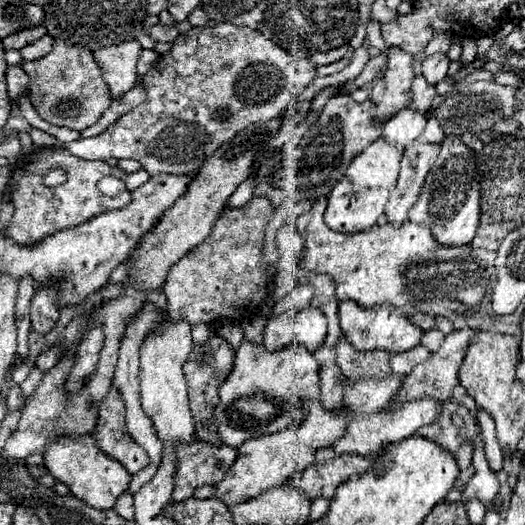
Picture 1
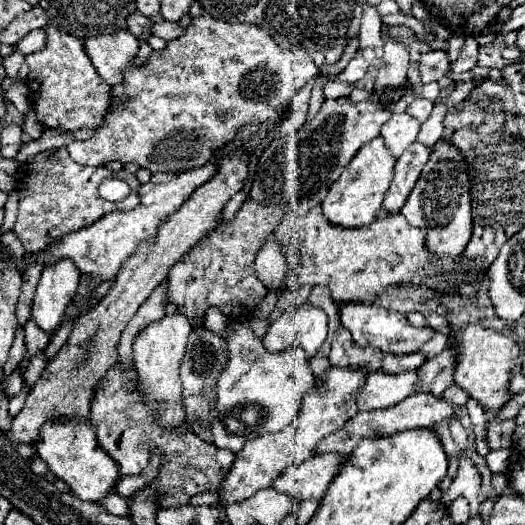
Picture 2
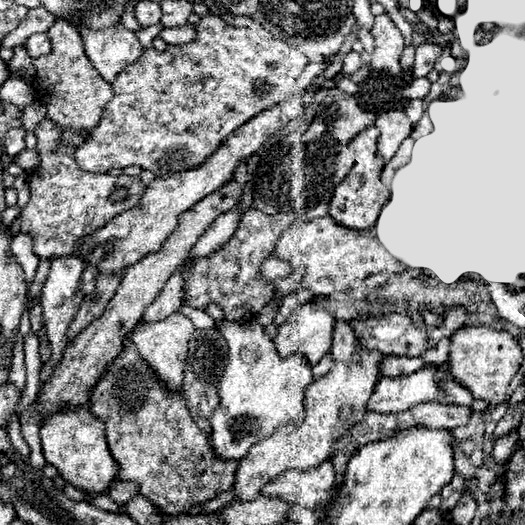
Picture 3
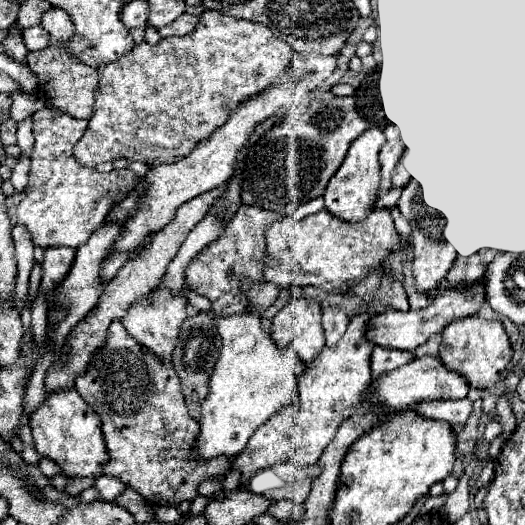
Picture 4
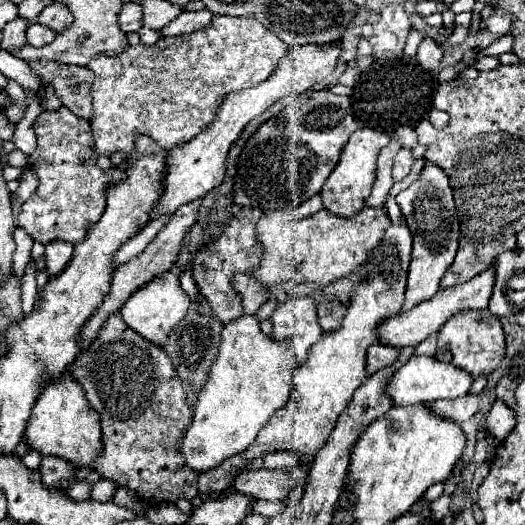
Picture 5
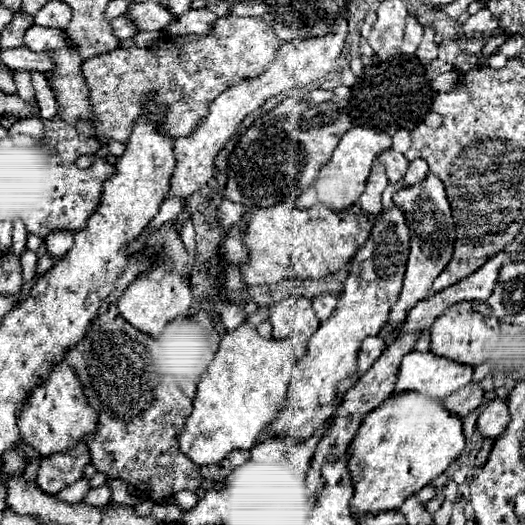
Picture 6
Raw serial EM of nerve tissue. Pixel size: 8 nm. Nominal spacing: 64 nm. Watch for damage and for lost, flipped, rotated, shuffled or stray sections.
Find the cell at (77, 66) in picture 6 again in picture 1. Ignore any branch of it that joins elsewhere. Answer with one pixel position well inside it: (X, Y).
(38, 50)

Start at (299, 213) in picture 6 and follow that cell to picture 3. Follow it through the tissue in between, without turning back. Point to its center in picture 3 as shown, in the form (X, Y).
(328, 259)

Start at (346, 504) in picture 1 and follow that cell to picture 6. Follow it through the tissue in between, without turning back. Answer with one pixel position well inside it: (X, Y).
(408, 441)

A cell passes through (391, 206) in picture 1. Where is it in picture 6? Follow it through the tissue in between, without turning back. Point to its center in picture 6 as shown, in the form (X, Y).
(396, 165)

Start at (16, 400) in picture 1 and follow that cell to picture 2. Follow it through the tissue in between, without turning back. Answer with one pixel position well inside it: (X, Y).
(15, 383)

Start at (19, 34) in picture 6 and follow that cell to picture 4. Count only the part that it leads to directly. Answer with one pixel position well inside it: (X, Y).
(15, 47)

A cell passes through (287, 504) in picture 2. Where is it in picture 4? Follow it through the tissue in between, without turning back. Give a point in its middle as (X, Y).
(240, 508)

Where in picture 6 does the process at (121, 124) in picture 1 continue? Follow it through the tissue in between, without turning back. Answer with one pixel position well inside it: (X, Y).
(187, 72)

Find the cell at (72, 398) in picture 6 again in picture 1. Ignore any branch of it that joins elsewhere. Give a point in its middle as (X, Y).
(91, 475)

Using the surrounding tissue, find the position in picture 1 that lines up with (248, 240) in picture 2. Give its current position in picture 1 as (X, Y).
(247, 239)

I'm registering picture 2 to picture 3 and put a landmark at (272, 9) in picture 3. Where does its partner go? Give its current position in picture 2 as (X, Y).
(278, 14)

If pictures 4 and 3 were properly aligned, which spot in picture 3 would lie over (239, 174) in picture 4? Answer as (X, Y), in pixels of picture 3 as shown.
(245, 179)

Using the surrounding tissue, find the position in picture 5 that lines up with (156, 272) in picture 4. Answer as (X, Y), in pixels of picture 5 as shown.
(156, 272)

